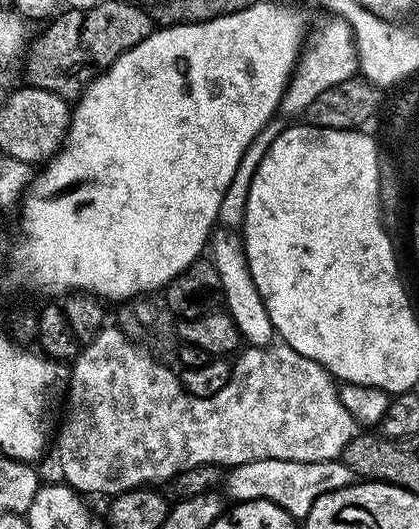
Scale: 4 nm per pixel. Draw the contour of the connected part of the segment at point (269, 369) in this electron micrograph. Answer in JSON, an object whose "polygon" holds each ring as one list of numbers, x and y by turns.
{"polygon":[[119,328,101,330,100,335,76,355,66,383,68,411,60,426,60,439,54,442,54,450,56,446,60,453,63,481,73,490,84,496,115,496,149,484,160,484,156,482,167,483,178,472,195,466,231,468,271,458,295,462,335,462,357,433,358,427,346,410,346,404,342,404,332,375,289,346,273,344,245,349,235,359,232,377,222,389,207,396,188,396,184,406,180,407,171,406,168,402,186,394,185,383,178,374,164,366,167,365,163,361,133,346]]}

